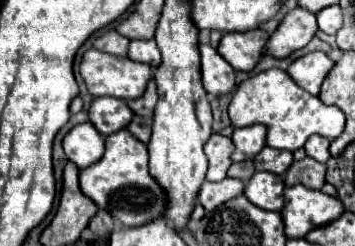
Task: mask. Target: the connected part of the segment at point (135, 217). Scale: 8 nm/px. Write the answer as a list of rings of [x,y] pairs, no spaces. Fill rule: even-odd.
[[[127,129],[111,133],[109,137],[105,137],[103,157],[79,173],[81,191],[89,199],[93,199],[99,209],[109,211],[115,223],[125,225],[125,227],[143,225],[157,217],[163,217],[167,199],[165,199],[163,189],[149,175],[147,161],[149,157],[147,157],[145,143],[135,139]]]

